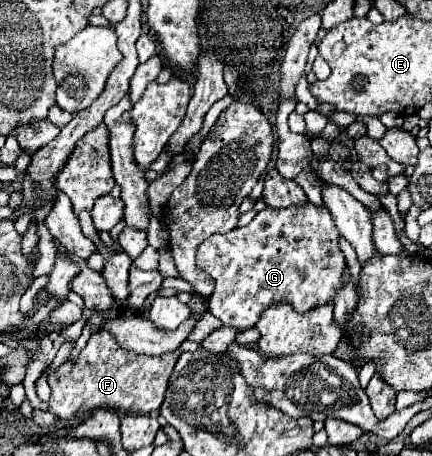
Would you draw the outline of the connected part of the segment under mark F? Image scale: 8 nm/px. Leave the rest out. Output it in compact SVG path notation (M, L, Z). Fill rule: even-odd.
M104 329L94 331L86 347L78 353L76 361L68 357L66 363L56 369L56 373L48 375L48 385L52 389L48 401L50 411L64 421L70 421L80 413L90 413L98 407L114 409L120 415L156 411L164 401L168 379L174 371L178 357L178 349L158 357L130 353L128 349L122 349Z

